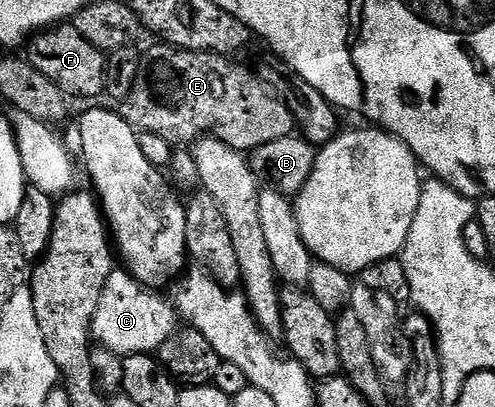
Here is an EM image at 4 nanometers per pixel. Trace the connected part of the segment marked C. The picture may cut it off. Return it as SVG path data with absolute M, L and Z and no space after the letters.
M112 268L109 279L105 279L105 287L101 295L101 303L97 303L97 311L93 315L93 323L91 324L92 338L102 348L119 354L120 357L132 357L135 353L154 354L165 343L165 339L169 339L175 334L177 328L177 310L170 300L167 301L162 297L162 292L152 291L148 286L141 284L126 268Z

